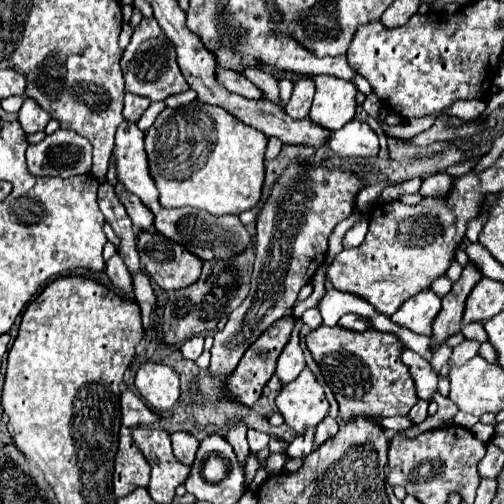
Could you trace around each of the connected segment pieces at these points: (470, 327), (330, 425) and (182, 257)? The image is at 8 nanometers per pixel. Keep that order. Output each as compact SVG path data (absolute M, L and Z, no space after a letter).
M481 322L469 323L461 329L461 332L465 338L476 340L479 343L483 343L488 340L487 333Z
M324 418L318 426L316 426L316 436L314 436L314 448L318 448L320 444L324 444L326 440L330 440L332 436L336 436L338 432L338 422L334 418Z
M142 232L138 236L138 254L146 274L162 290L186 288L200 278L200 258L160 234Z

